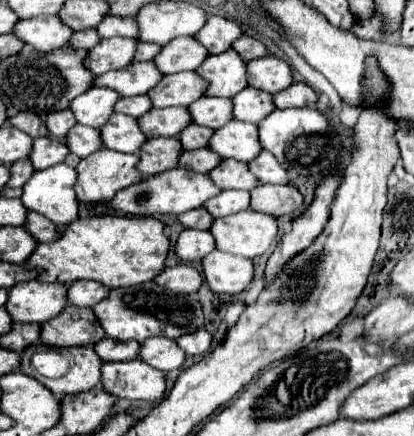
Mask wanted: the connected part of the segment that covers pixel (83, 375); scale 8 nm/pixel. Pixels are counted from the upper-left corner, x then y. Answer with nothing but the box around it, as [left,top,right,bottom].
[20,346,104,398]

